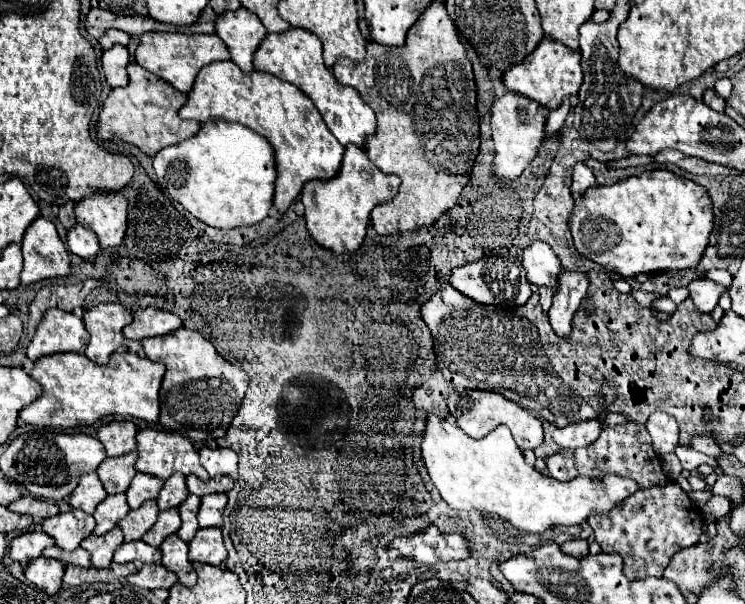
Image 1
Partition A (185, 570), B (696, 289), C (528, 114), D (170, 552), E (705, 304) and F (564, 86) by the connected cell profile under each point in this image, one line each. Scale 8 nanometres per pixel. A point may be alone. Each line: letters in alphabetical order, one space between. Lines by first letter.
A D
B E
C
F

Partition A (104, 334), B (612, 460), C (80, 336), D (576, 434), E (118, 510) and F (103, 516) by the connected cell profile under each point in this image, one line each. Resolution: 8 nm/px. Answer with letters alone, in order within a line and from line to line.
A
B
C
D
E F

